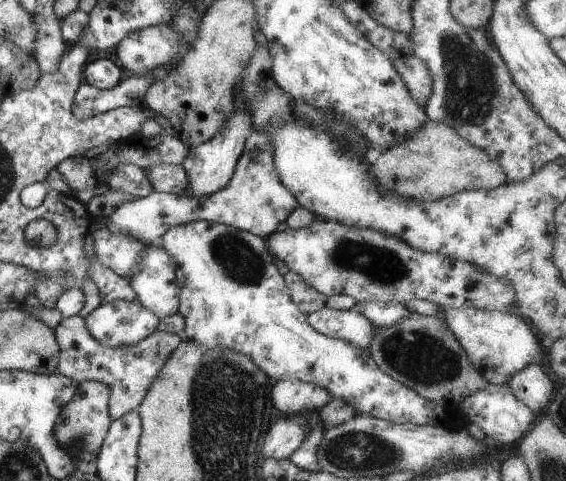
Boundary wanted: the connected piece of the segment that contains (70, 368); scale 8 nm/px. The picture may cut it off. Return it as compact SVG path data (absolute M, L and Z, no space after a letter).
M79 315L64 318L53 331L61 347L57 372L77 383L82 382L83 379L105 383L111 389L108 411L112 421L139 408L149 385L155 381L157 373L165 365L165 359L177 349L177 345L182 341L179 335L156 330L135 345L106 347L91 336L91 333L87 331L85 319Z

